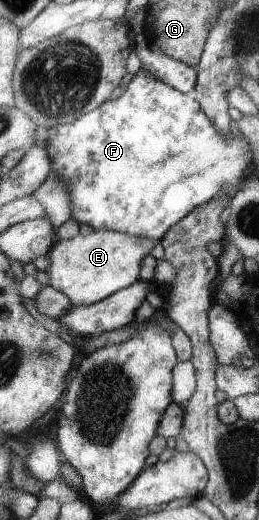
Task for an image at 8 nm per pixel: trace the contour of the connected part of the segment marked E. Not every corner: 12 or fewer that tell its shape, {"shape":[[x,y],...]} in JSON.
{"shape":[[94,230],[49,252],[50,286],[92,306],[141,280],[155,240]]}

